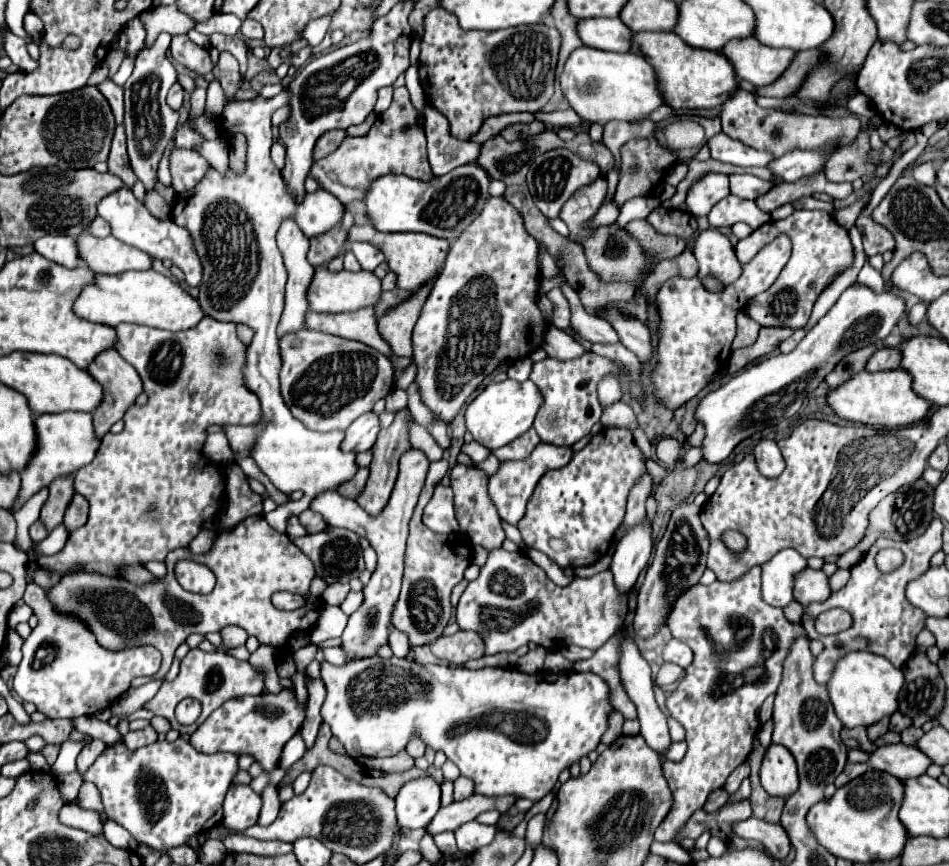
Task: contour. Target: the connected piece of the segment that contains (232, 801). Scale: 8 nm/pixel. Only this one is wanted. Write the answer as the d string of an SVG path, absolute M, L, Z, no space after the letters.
M233 784L223 802L223 824L233 830L245 830L257 822L261 796L249 784Z

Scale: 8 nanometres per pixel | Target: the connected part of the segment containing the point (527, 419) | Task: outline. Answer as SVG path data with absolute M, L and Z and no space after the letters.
M505 380L505 382L489 382L487 388L467 406L465 410L465 422L467 430L473 434L473 438L487 446L487 448L501 448L509 444L511 440L523 436L533 426L535 414L539 412L543 404L543 396L531 384L531 380L525 382L515 382L515 380Z

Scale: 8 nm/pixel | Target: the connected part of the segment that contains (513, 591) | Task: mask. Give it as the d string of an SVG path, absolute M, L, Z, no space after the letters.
M491 550L485 566L481 566L479 578L469 582L465 588L457 608L455 608L455 622L461 630L477 632L483 642L487 654L497 652L515 652L519 646L535 642L547 650L563 650L567 646L581 646L589 650L601 648L625 622L627 616L627 592L615 590L611 570L599 572L591 578L575 576L573 582L565 588L553 584L547 574L529 560L523 552L505 552L505 550Z

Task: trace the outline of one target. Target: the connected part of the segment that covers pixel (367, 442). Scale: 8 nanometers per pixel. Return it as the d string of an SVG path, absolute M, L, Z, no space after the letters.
M367 412L363 416L359 416L345 432L345 440L341 442L343 450L355 450L355 452L363 452L369 450L379 434L381 426L379 426L379 414L375 412Z

